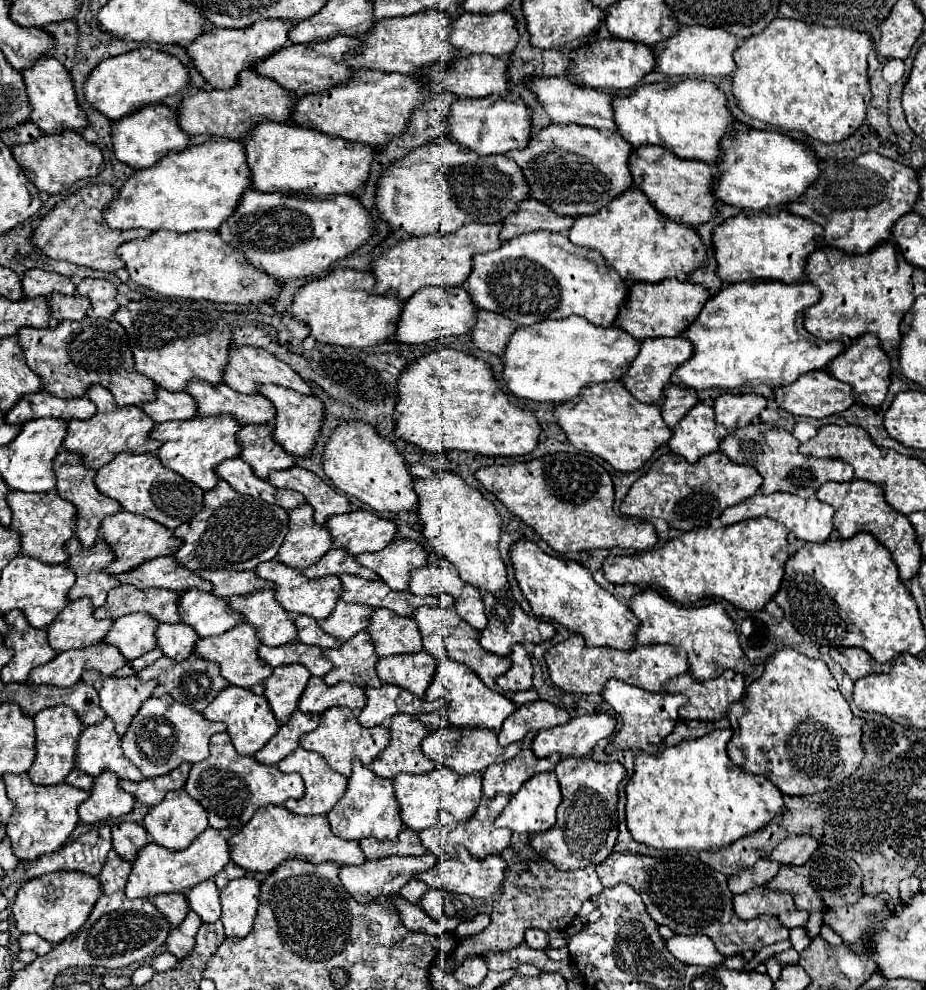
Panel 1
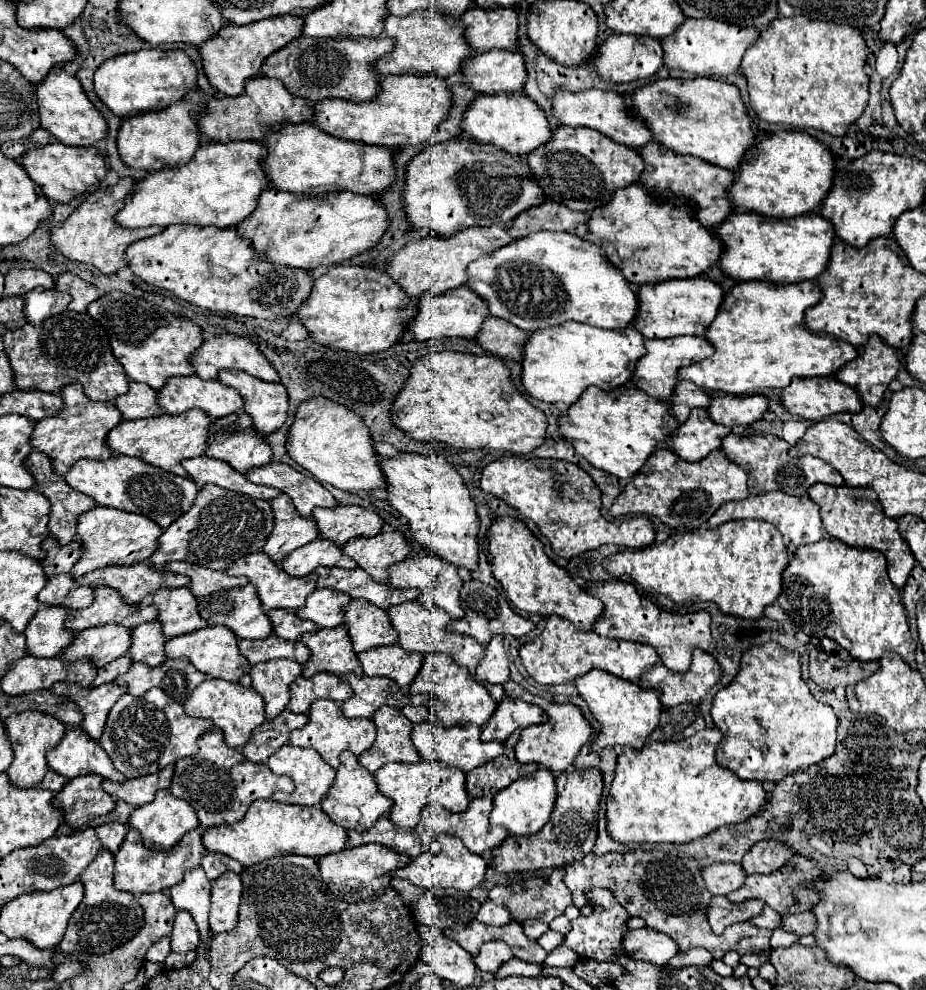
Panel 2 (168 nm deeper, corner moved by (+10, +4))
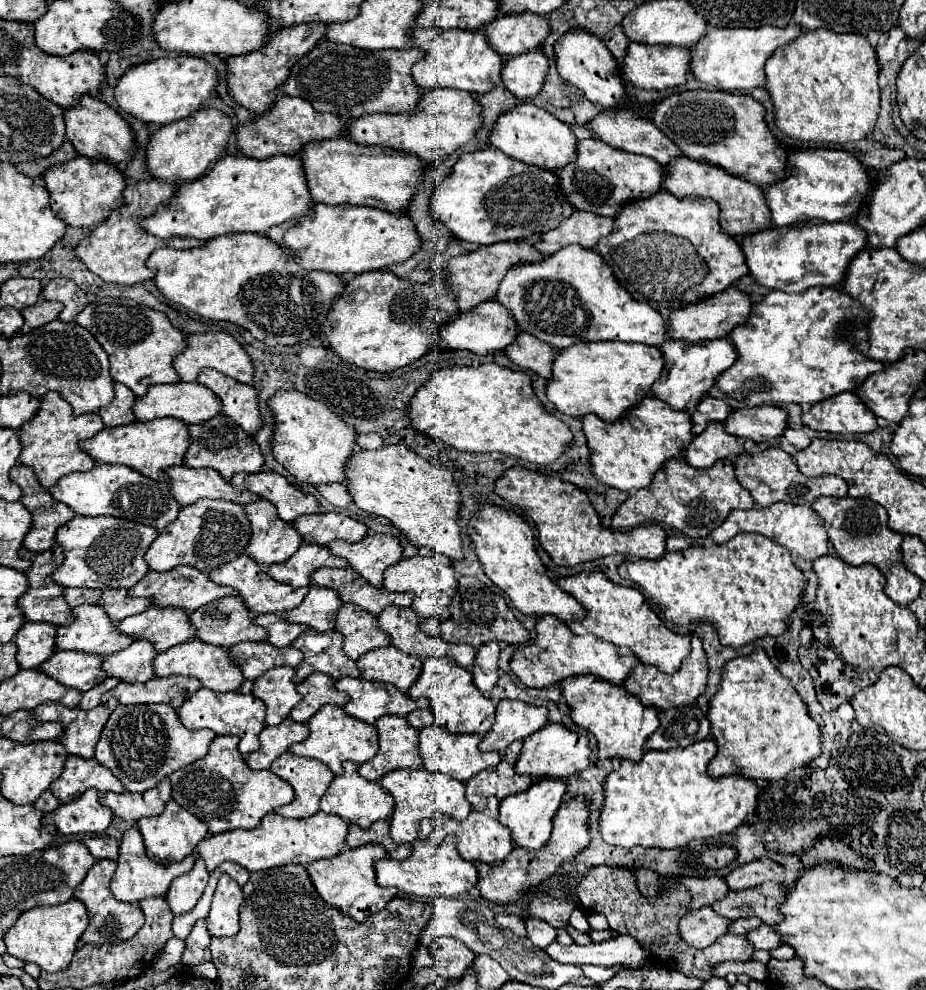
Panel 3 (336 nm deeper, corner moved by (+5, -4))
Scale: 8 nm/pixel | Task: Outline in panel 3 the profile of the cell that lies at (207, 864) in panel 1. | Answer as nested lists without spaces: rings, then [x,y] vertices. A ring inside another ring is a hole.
[[[131,827],[123,839],[121,839],[121,849],[119,849],[119,859],[117,859],[117,869],[115,875],[111,879],[111,893],[115,895],[115,899],[125,901],[125,903],[139,903],[147,897],[155,897],[155,895],[165,895],[169,891],[169,885],[173,879],[177,879],[179,875],[191,871],[193,863],[195,863],[197,855],[191,853],[187,855],[183,861],[179,863],[169,863],[169,865],[161,865],[157,861],[151,861],[145,855],[145,845],[141,839],[141,833],[137,827]]]

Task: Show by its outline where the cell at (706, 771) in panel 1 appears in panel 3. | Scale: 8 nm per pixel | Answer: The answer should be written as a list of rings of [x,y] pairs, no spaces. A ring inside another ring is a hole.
[[[713,739],[699,741],[687,749],[667,749],[667,751],[645,751],[641,761],[621,761],[621,767],[611,771],[605,779],[605,807],[601,811],[601,837],[609,845],[617,847],[659,847],[677,849],[693,839],[717,837],[723,833],[733,833],[747,815],[757,809],[759,787],[739,775],[711,779],[707,775],[707,765],[717,753],[717,743]]]

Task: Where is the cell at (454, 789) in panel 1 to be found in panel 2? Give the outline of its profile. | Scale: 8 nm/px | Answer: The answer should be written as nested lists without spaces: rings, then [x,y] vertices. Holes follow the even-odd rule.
[[[418,761],[418,763],[388,763],[382,769],[376,771],[376,783],[378,789],[394,801],[390,809],[390,821],[404,829],[414,829],[420,811],[426,803],[440,803],[452,813],[466,811],[470,803],[470,795],[466,793],[466,775],[460,769],[448,767],[444,763],[432,763],[432,761]]]

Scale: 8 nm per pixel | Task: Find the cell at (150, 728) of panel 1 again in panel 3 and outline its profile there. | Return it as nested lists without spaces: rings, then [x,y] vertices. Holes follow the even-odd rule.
[[[117,705],[103,727],[101,739],[95,747],[95,759],[109,767],[113,775],[131,793],[153,789],[163,777],[207,755],[215,733],[209,729],[191,731],[183,727],[173,707],[157,705]]]

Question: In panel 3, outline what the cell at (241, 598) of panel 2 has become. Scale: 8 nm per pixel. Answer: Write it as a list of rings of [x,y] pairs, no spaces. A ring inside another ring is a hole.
[[[231,595],[231,597],[211,601],[211,603],[203,605],[201,609],[191,611],[189,619],[191,619],[193,627],[197,629],[197,639],[201,639],[205,643],[233,647],[241,641],[265,641],[267,639],[267,631],[253,621],[245,601],[241,599],[241,595]]]

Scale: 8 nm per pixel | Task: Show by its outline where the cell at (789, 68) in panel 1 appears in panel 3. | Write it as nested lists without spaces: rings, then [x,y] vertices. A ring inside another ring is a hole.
[[[815,29],[801,33],[793,43],[779,47],[765,63],[767,91],[771,95],[775,125],[797,141],[817,141],[817,143],[849,143],[865,139],[879,115],[879,85],[877,85],[879,65],[875,49],[865,37],[859,35],[839,35],[827,29]]]

